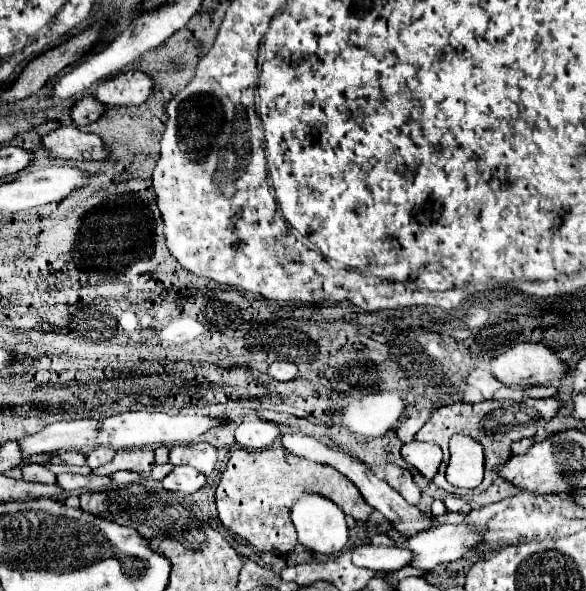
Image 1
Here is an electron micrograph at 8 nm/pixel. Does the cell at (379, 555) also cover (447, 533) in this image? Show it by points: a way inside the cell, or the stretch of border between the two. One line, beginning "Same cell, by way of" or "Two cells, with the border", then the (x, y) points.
Two cells, with the border (394, 546), (397, 546), (401, 549), (409, 550), (409, 553), (412, 553), (413, 558), (412, 561), (409, 561), (409, 565)

